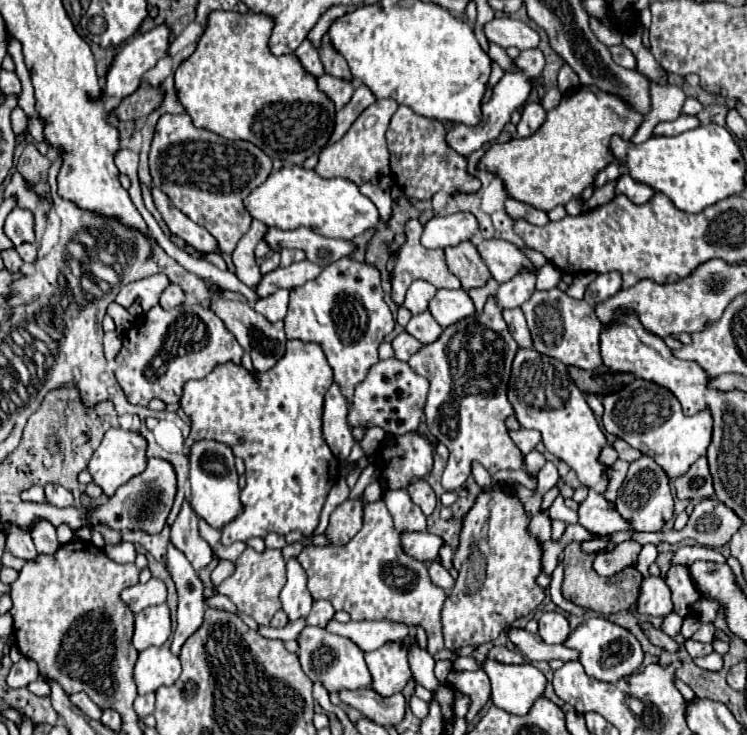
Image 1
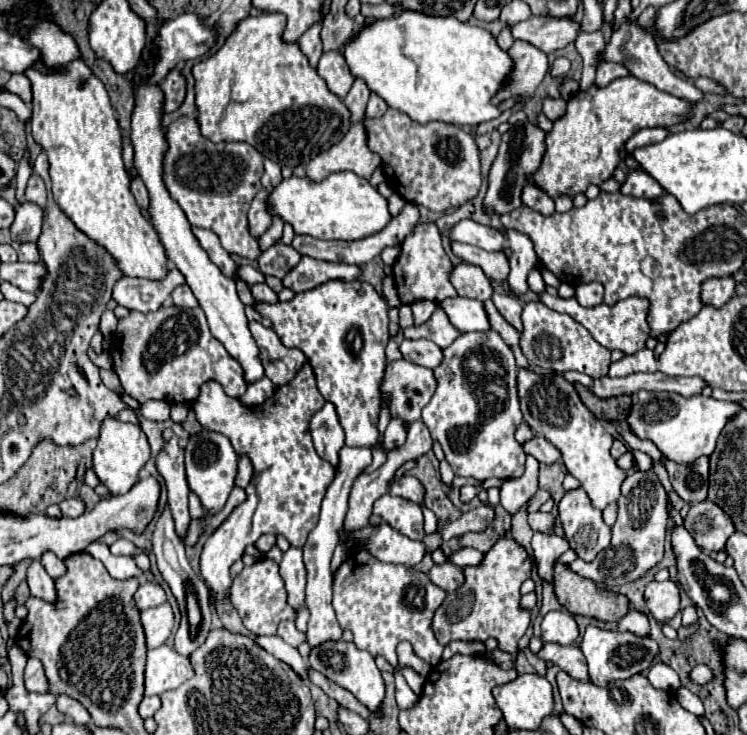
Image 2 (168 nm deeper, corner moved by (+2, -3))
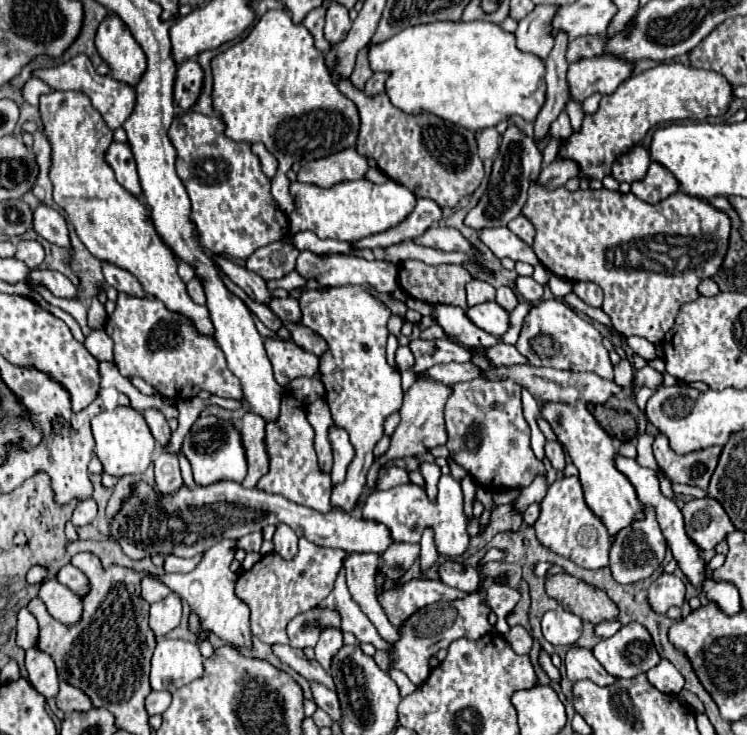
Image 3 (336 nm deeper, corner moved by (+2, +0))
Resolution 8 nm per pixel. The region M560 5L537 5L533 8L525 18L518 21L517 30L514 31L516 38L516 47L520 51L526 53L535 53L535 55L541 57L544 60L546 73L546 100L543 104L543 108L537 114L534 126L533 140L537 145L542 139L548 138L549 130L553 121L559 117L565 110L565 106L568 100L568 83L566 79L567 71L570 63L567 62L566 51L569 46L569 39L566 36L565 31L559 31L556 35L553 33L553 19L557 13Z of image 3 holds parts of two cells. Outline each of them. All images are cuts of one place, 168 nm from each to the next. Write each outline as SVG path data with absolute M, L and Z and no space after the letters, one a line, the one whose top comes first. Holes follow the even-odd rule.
M537 5L525 18L518 21L514 31L516 47L545 59L554 47L553 19L560 5Z
M565 31L555 35L554 47L549 56L544 59L546 73L546 100L543 108L537 114L534 126L533 140L537 145L542 139L548 138L553 121L565 110L568 100L568 83L566 79L570 63L567 62L566 51L569 39Z

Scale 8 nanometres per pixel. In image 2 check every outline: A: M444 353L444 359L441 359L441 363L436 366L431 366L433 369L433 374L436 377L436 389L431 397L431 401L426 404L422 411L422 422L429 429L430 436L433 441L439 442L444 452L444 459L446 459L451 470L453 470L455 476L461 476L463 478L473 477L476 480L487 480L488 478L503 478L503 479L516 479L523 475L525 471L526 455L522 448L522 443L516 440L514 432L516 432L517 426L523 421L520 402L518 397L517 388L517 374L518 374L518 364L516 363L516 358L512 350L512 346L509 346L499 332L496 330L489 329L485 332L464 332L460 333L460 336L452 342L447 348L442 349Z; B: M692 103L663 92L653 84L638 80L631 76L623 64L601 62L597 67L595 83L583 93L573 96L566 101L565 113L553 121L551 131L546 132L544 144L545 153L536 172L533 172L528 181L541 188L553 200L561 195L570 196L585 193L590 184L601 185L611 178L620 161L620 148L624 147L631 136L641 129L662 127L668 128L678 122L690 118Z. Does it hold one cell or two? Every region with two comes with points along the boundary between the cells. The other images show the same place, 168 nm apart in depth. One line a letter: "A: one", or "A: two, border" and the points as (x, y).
A: one
B: two, border (629, 75), (616, 77), (602, 86), (598, 86), (595, 82)

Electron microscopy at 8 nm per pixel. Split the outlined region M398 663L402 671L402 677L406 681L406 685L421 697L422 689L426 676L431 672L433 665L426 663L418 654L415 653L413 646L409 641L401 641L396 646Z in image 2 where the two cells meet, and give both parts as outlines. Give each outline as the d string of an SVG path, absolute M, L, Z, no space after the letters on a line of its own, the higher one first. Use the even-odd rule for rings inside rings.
M401 641L396 646L396 653L398 656L398 663L400 670L406 667L415 670L421 678L426 679L426 676L431 672L433 665L431 663L426 663L422 660L418 654L415 653L413 646L409 641Z
M406 667L402 669L402 677L404 677L404 681L406 681L406 685L411 687L411 690L417 694L417 696L421 697L422 689L424 687L425 679L421 678L415 670L412 668Z

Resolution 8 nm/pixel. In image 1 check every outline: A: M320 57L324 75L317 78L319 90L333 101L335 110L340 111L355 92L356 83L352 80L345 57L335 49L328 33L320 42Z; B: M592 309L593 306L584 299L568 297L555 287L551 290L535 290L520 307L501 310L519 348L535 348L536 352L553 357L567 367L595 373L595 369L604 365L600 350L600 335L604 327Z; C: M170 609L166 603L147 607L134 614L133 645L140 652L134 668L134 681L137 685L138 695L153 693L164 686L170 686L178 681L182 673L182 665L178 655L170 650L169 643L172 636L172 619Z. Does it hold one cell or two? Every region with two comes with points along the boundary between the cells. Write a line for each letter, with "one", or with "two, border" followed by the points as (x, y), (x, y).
A: two, border (325, 73), (339, 77), (352, 81)
B: two, border (520, 307), (529, 329), (532, 347)
C: two, border (166, 644), (147, 646), (139, 651)

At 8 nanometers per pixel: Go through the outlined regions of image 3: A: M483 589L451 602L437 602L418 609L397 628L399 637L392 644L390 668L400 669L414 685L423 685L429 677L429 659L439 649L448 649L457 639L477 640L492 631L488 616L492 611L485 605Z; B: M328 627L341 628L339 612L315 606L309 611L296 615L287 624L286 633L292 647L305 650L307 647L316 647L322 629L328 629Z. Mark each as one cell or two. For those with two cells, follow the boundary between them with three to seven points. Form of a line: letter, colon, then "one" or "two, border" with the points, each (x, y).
A: one
B: one

